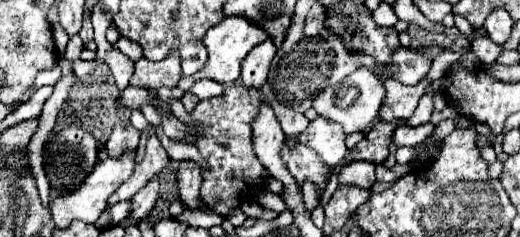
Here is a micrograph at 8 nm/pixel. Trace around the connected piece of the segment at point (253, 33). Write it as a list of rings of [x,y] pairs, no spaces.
[[[226,16],[220,24],[212,26],[206,36],[204,36],[204,42],[206,42],[206,48],[208,48],[208,62],[206,66],[196,74],[196,76],[182,76],[178,86],[188,92],[192,88],[192,84],[200,78],[210,78],[210,80],[216,80],[216,82],[234,82],[238,76],[240,76],[240,62],[246,58],[246,54],[258,46],[262,40],[266,40],[268,32],[258,26],[256,22],[252,22],[250,18],[246,16]]]

